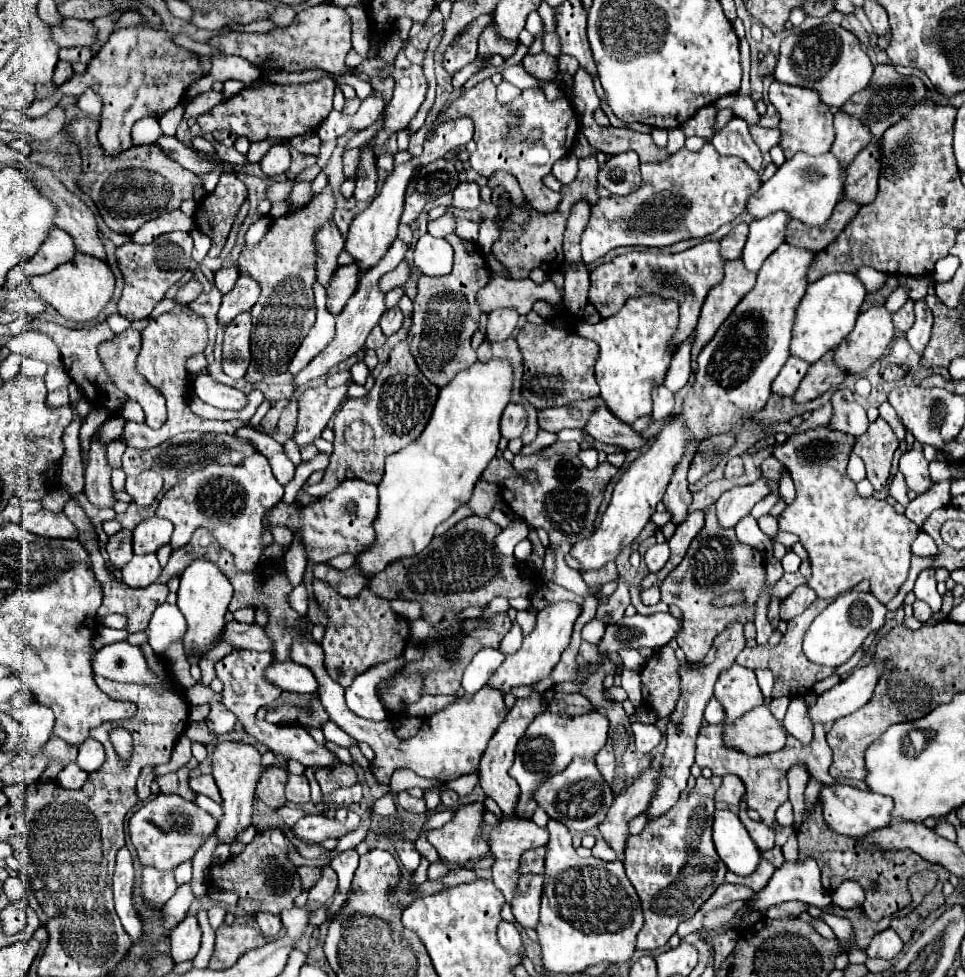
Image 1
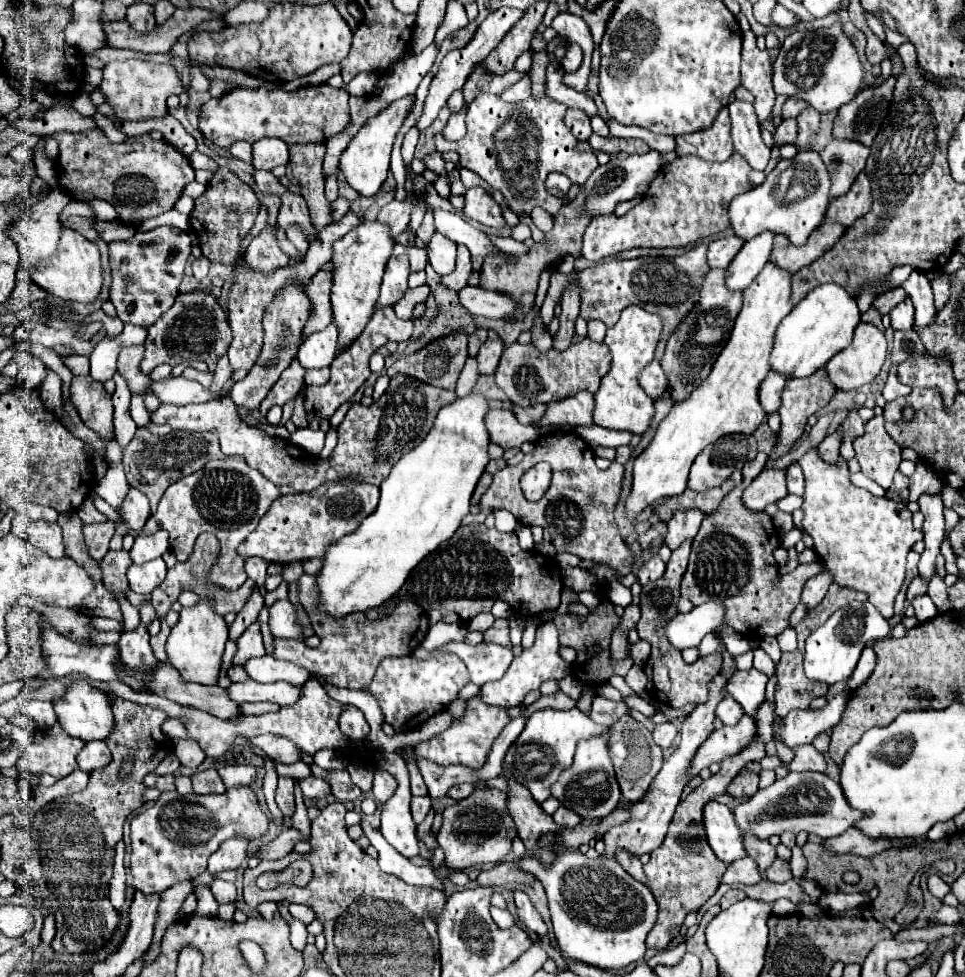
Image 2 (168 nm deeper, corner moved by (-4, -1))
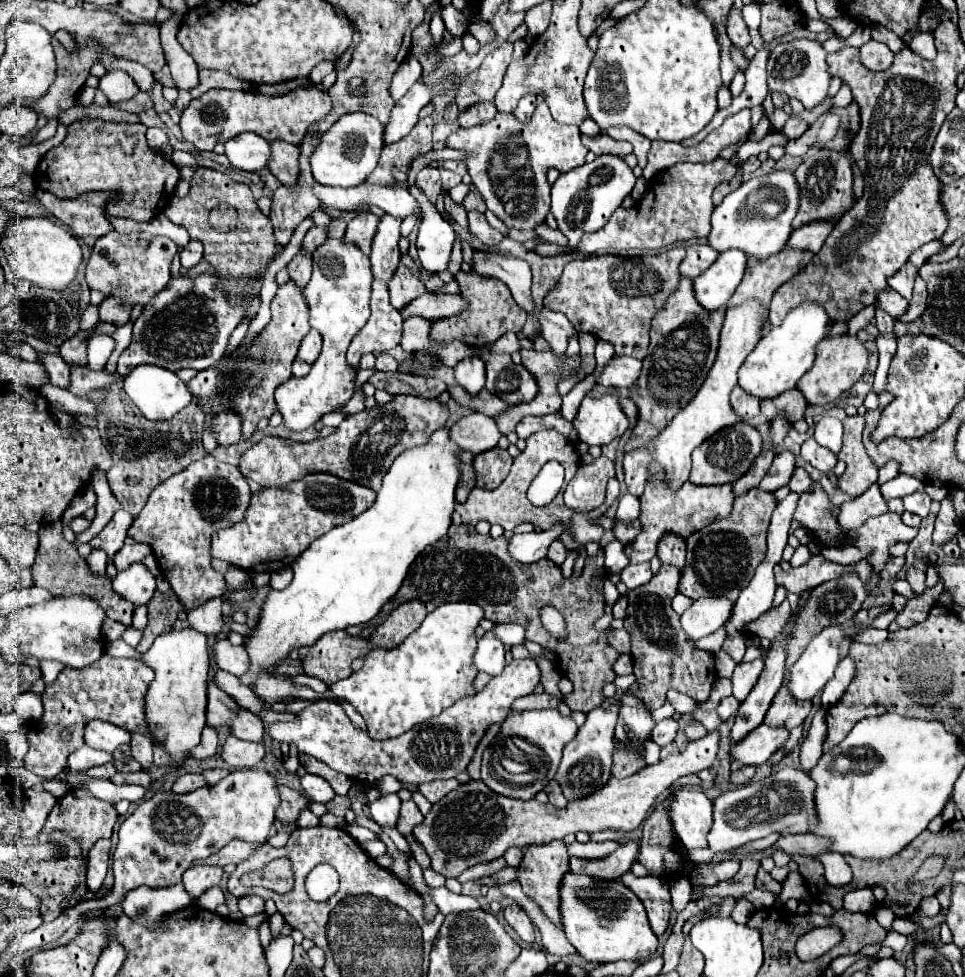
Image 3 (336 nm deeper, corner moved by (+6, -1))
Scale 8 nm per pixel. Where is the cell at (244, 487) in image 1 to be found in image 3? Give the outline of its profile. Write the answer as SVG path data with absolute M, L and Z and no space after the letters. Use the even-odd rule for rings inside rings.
M209 453L203 459L193 461L185 471L179 471L157 485L139 517L133 521L129 537L151 547L163 577L167 577L185 611L191 611L225 591L223 575L215 573L211 567L211 535L213 531L243 519L249 499L251 491L241 471L217 461Z

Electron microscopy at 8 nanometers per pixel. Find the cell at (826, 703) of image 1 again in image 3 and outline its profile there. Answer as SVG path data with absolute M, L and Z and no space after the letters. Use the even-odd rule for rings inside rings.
M759 725L759 727L755 727L755 731L747 733L739 743L733 743L729 753L735 761L739 761L743 765L761 765L779 747L785 745L787 737L789 737L787 729Z

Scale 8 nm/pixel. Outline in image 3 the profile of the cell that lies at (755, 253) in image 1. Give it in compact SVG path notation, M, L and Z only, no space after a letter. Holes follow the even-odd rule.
M739 249L721 253L717 261L703 271L703 275L693 279L693 291L695 299L699 299L699 305L703 305L707 311L721 309L739 287L745 265L747 255Z

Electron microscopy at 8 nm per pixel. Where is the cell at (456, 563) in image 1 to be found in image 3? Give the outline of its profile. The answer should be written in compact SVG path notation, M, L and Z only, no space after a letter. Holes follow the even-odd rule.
M451 525L449 533L435 545L427 547L409 567L409 573L397 591L397 595L383 607L377 621L385 619L391 609L405 601L421 599L423 603L453 603L453 601L473 601L483 607L485 619L493 623L517 623L525 627L525 639L539 643L541 647L551 647L559 657L559 665L565 665L565 673L575 677L575 687L565 695L565 703L571 711L589 713L603 703L603 685L615 679L613 663L619 653L607 645L607 631L597 631L595 621L603 615L603 581L607 577L603 565L603 549L595 557L585 559L585 567L579 577L571 575L565 579L561 567L549 559L541 559L531 565L517 563L507 553L507 539L493 539L491 535L479 535L475 527ZM543 605L557 607L569 629L565 641L557 641L547 635L539 625L539 609Z

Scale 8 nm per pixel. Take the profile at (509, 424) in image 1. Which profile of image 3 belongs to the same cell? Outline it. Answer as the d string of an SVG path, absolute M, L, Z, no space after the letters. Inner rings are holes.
M471 413L451 425L449 435L453 443L459 445L463 451L477 455L493 449L501 437L501 431L497 429L493 417L487 417L483 413Z

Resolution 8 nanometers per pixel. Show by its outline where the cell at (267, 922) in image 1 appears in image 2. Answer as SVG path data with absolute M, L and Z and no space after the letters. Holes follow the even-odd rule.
M271 901L261 903L261 905L257 907L257 911L259 911L259 913L261 913L261 917L263 917L263 919L267 919L267 921L271 921L271 919L277 919L277 917L279 917L277 905L275 905L275 903L271 903Z

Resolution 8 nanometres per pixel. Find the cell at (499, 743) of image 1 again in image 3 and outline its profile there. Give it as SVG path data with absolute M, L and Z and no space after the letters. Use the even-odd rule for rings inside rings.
M551 841L547 845L533 845L525 849L521 867L519 867L519 883L523 887L523 893L527 893L529 899L533 899L539 909L555 923L559 929L563 929L561 915L559 915L559 883L563 881L563 875L569 871L569 857L563 841Z

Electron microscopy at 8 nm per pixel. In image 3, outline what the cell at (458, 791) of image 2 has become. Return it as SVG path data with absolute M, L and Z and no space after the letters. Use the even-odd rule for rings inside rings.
M445 779L445 781L431 781L431 783L425 783L419 787L419 791L431 801L431 803L437 803L441 797L445 797L449 791L453 791L455 787L459 785L457 779Z

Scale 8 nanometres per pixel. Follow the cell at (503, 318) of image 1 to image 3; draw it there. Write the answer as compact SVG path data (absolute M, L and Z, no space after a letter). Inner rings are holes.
M463 359L455 365L457 383L471 395L477 395L485 387L485 365L481 359Z

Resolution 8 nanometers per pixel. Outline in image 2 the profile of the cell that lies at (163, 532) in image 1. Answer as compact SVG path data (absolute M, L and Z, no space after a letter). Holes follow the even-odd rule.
M139 531L135 535L131 559L133 559L133 563L139 565L139 563L161 557L165 551L169 551L169 533L167 531L157 531L153 535L145 535L143 531Z

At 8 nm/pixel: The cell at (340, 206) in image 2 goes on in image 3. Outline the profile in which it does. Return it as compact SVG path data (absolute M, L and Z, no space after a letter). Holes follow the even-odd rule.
M311 227L303 239L303 255L311 255L323 241L327 239L327 229L325 227Z

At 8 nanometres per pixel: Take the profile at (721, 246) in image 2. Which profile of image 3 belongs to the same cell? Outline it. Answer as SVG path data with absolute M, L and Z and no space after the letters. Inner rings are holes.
M707 243L689 245L689 247L687 247L687 255L685 255L683 263L679 265L681 277L695 279L697 275L701 275L707 267L711 267L711 265L715 263L717 255L719 255L719 253L715 253L715 249L711 249Z

